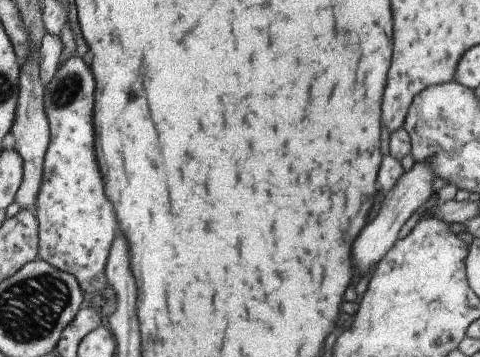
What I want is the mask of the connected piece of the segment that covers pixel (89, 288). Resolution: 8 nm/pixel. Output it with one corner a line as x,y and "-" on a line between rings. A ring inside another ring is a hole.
70,56
59,64
51,80
42,88
45,99
49,142
44,154
41,184
37,190
34,215
37,219
38,256
57,270
63,270
75,278
81,291
87,294
101,293
107,285
105,262
115,236
115,210
103,194
103,178
95,160
93,148
93,78
83,66
81,57

